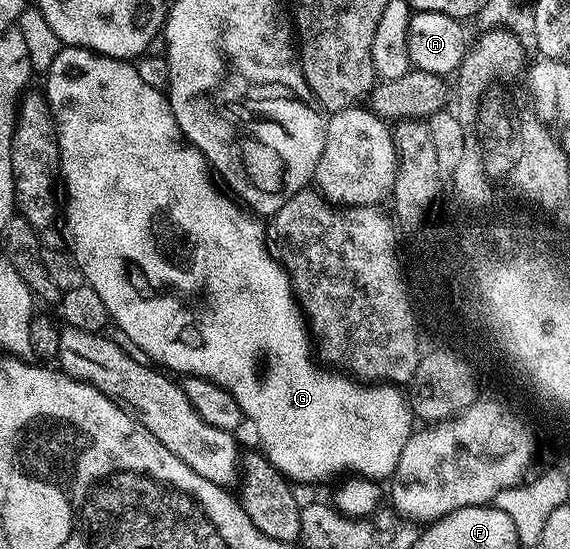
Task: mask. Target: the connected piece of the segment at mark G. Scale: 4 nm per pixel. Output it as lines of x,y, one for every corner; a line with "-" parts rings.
79,47
61,48
58,59
50,63
46,77
48,77
48,82
42,86
42,89
48,98
48,107
52,110
53,122
58,126
60,177
63,188
64,185
68,188
68,241
72,244
70,252
72,258
78,263
78,267
83,271
85,282
102,297
114,325
117,325
142,352
149,353
153,357
151,360
157,366
165,370
173,369
173,371
168,371
176,375
191,375
212,381
232,395
250,425
252,421
253,427
256,428
256,433
264,444
262,446
264,456
279,473
284,474
293,482
328,481
335,473
342,472
347,465
349,474
359,475
361,478
391,478
398,459
402,455
405,434
409,432
409,398
404,393
400,394
396,390
399,388
392,383
359,385
358,382
351,381
340,373
312,369
311,363
308,362
310,329
306,324
305,314
292,291
292,282
288,280
288,270
277,258
276,261
272,258
272,253
264,242
264,229
255,221
257,218
251,212
241,208
239,204
232,205
231,196
223,197
216,190
216,185
212,182
214,173
207,158
185,140
167,96
161,90
150,87
141,78
131,60
101,57
91,49

